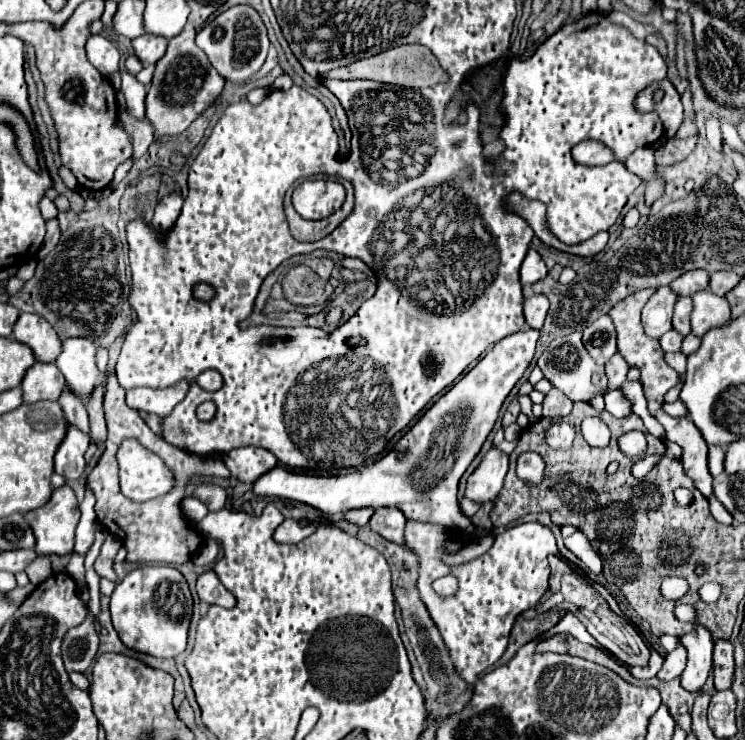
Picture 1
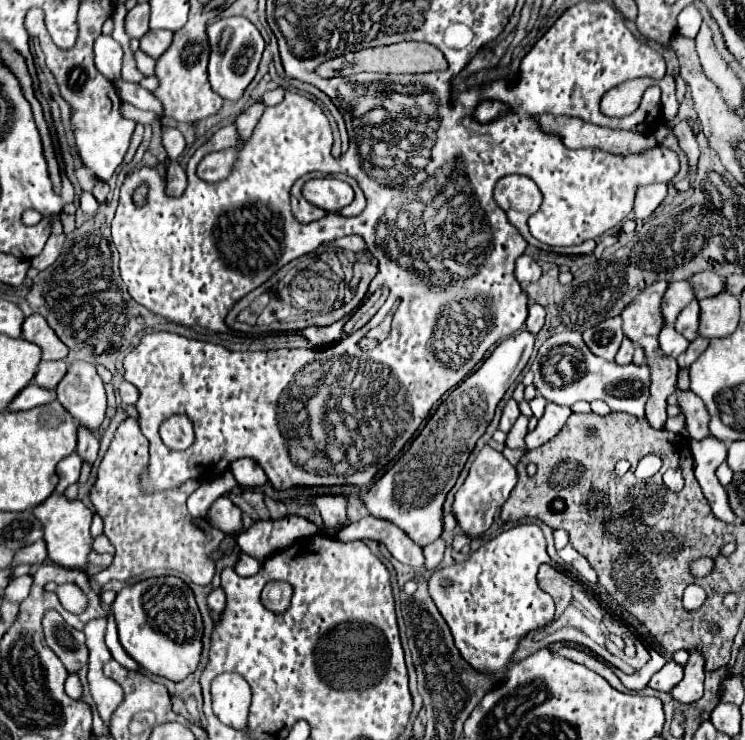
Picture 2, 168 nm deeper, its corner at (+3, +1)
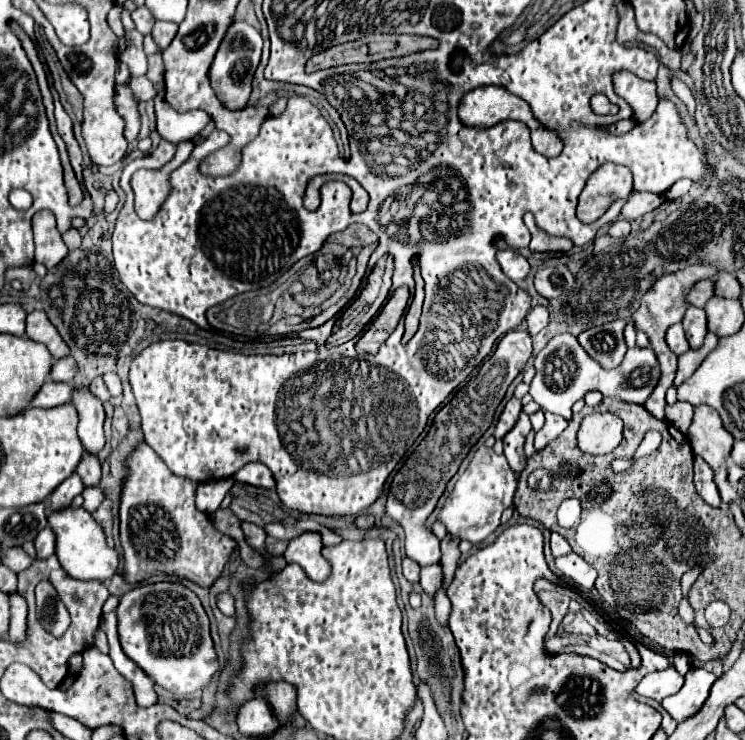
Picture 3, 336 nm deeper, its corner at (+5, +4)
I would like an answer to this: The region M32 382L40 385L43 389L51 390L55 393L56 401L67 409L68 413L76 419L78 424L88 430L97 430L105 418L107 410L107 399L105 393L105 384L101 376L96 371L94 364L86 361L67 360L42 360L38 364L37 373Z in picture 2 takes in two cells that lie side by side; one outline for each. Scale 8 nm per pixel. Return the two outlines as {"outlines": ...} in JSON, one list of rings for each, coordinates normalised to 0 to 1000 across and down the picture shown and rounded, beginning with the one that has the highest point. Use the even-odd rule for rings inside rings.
{"outlines":[[[[56,486],[51,492],[50,504],[44,509],[43,516],[54,520],[58,526],[72,530],[79,515],[82,515],[87,504],[90,504],[90,497],[90,486]]],[[[91,489],[90,504],[74,524],[74,539],[90,553],[105,573],[130,581],[141,565],[144,539],[141,519],[126,492]]]]}

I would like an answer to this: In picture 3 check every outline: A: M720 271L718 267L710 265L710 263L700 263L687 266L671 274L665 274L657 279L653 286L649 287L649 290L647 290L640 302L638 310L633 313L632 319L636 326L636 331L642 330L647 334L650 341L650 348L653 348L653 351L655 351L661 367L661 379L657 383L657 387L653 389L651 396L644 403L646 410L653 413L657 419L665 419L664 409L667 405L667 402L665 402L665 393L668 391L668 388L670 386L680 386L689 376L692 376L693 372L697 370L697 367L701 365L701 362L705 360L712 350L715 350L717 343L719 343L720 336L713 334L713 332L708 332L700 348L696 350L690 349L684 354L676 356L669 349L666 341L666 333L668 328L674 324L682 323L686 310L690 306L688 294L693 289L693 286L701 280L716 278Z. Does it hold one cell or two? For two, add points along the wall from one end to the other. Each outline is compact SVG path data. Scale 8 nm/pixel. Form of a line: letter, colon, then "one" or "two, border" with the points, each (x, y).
A: two, border (678, 356), (676, 371), (672, 385)

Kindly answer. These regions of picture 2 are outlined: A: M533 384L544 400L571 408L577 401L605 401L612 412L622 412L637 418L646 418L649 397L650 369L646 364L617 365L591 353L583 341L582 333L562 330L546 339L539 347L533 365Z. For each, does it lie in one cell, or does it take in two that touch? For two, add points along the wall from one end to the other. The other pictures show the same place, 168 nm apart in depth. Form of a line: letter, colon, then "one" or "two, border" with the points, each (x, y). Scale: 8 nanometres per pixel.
A: one

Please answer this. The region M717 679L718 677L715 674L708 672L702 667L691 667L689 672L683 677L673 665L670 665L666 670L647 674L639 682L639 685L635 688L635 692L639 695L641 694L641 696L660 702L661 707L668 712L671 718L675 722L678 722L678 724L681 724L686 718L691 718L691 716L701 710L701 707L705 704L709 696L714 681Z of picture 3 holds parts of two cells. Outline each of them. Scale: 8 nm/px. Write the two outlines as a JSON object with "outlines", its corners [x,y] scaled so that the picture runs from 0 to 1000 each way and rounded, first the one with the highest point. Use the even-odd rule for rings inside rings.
{"outlines":[[[[899,899],[894,905],[868,911],[852,930],[855,938],[887,949],[891,943],[905,941],[914,932],[918,915],[909,904]]],[[[928,901],[919,911],[914,932],[905,941],[891,943],[886,950],[894,962],[914,978],[921,970],[936,965],[954,934],[958,920],[964,918],[960,911],[945,903]]]]}

